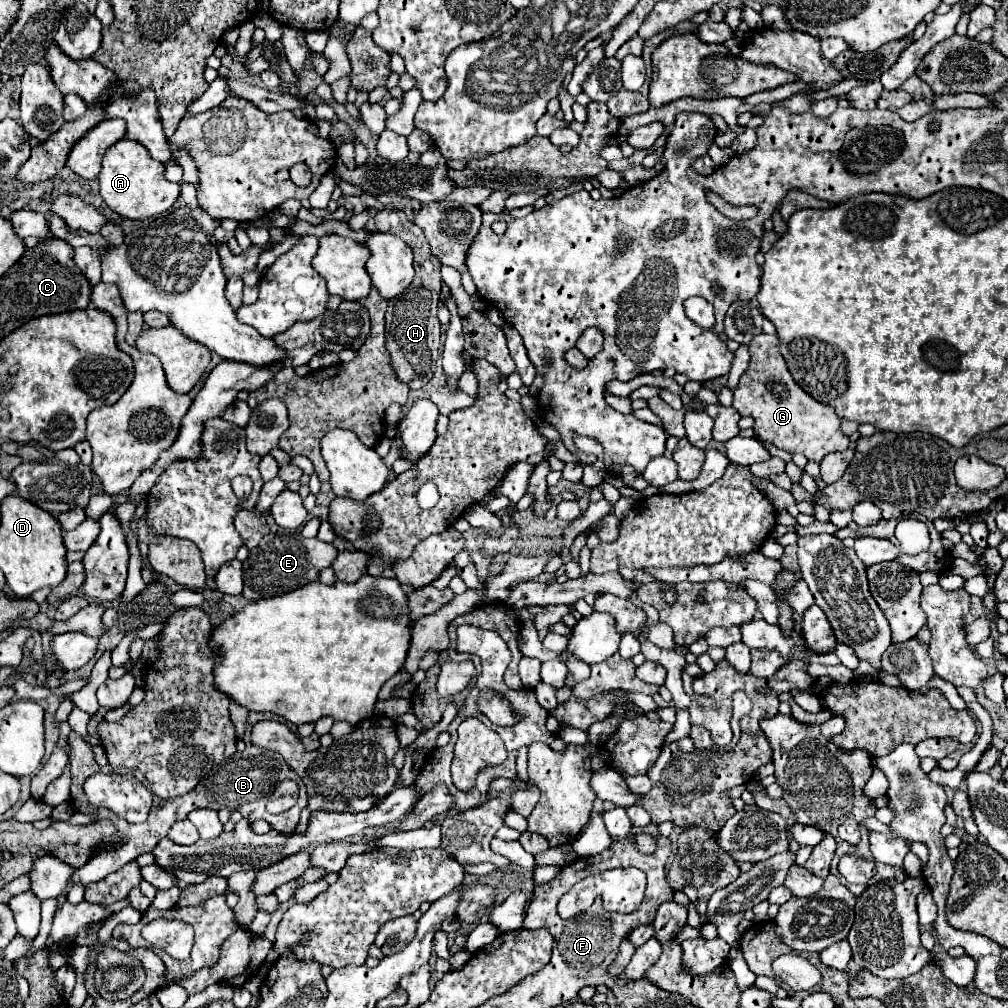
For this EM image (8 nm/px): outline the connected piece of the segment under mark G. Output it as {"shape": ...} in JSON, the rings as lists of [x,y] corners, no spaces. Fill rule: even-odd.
{"shape":[[[760,334],[750,344],[750,366],[742,374],[732,406],[740,416],[754,418],[754,432],[758,440],[770,442],[790,454],[804,454],[808,460],[820,462],[828,452],[840,452],[848,448],[850,438],[840,430],[840,416],[826,404],[812,400],[792,378],[786,362],[780,354],[778,336]]]}

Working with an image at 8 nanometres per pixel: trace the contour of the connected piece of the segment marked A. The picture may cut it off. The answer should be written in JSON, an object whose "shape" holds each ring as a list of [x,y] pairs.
{"shape":[[[122,138],[112,148],[106,150],[102,160],[102,172],[98,176],[100,182],[100,196],[104,202],[118,212],[120,216],[126,216],[130,220],[150,218],[158,216],[166,210],[170,210],[180,194],[180,186],[168,182],[164,178],[164,168],[160,162],[156,162],[140,142]]]}

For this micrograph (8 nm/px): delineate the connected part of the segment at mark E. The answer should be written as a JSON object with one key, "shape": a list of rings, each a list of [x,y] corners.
{"shape":[[[278,528],[274,534],[264,536],[264,540],[250,550],[250,556],[244,562],[244,592],[242,596],[250,602],[258,602],[264,598],[280,596],[284,592],[292,592],[294,588],[302,588],[308,582],[318,578],[322,568],[328,568],[336,558],[336,548],[332,544],[320,542],[318,538],[300,538],[298,530]]]}

